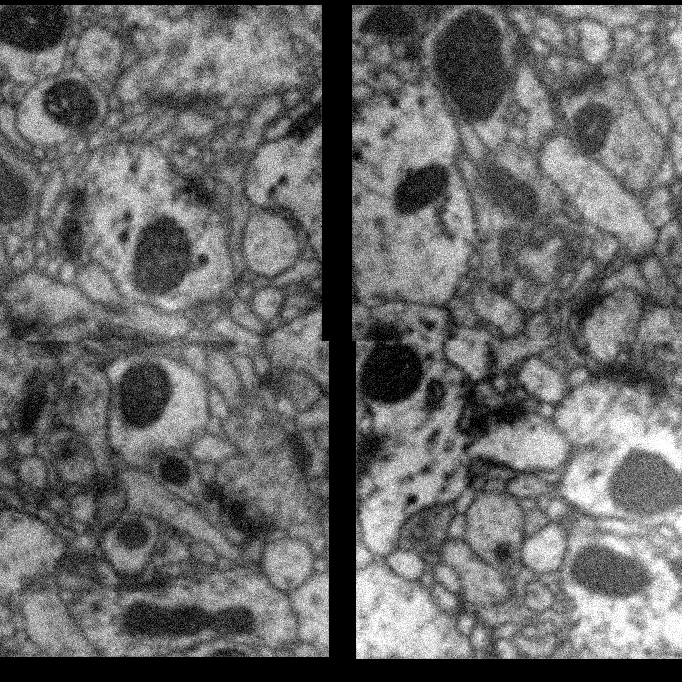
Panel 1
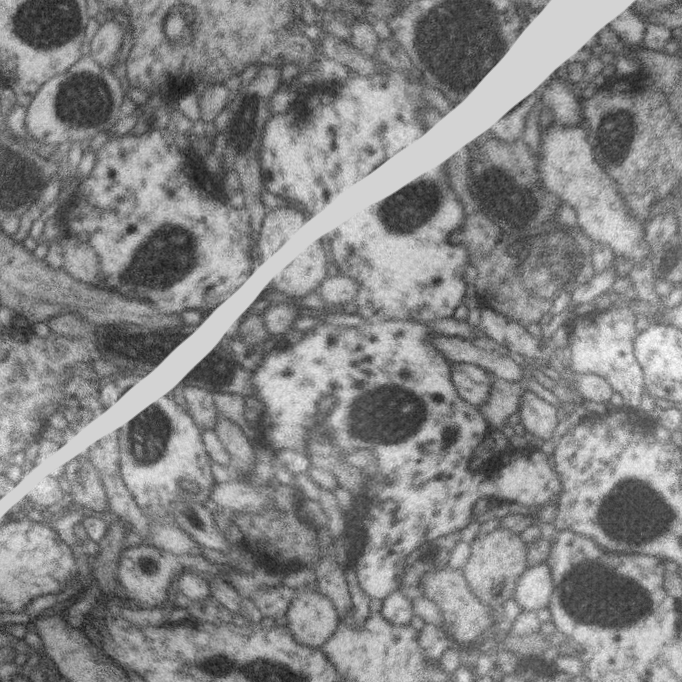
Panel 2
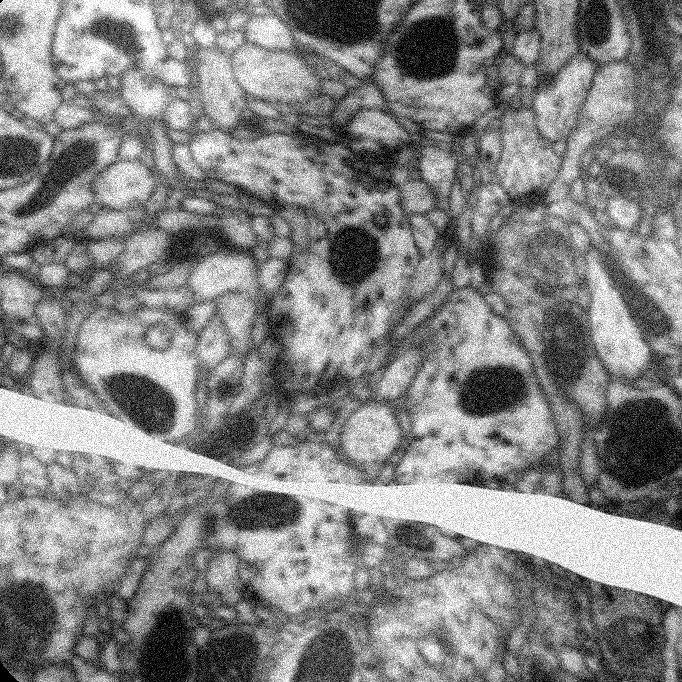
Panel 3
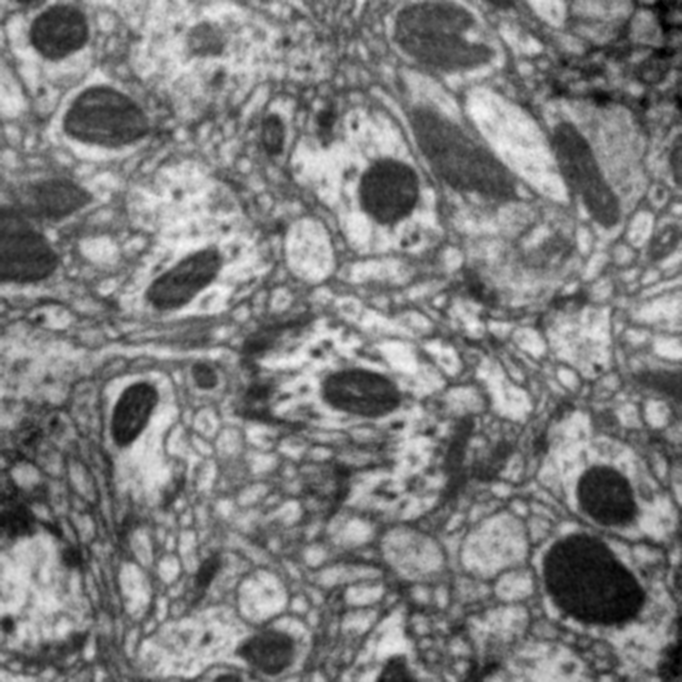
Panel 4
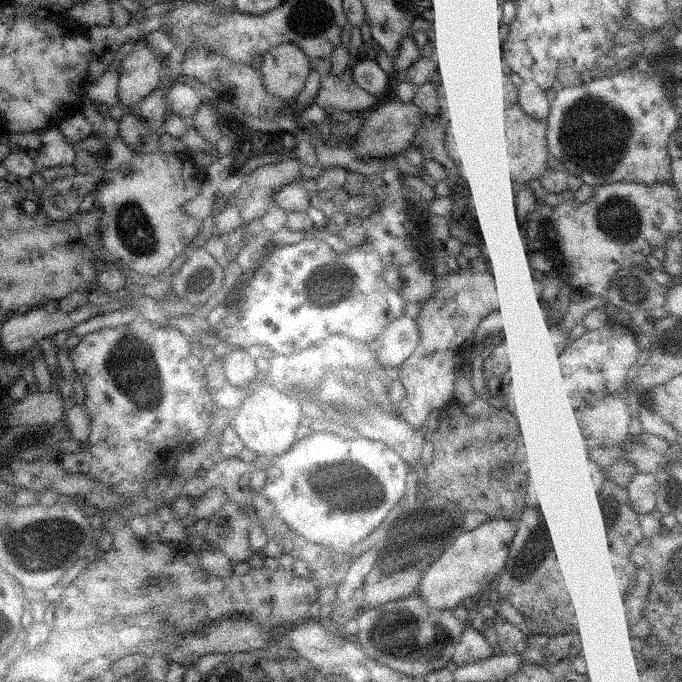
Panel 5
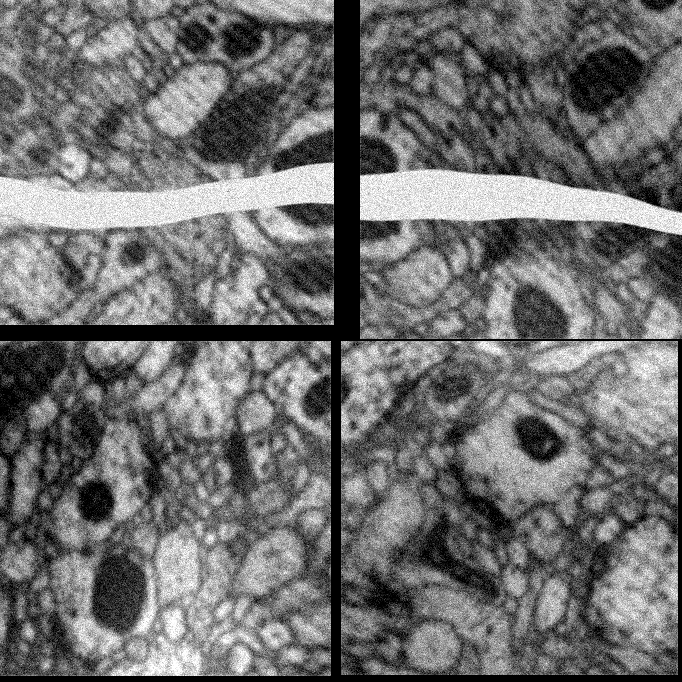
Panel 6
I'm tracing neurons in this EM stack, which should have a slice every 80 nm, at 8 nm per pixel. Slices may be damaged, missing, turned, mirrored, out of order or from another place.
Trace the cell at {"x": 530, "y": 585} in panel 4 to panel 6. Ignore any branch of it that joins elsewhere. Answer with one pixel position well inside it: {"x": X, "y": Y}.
{"x": 173, "y": 622}

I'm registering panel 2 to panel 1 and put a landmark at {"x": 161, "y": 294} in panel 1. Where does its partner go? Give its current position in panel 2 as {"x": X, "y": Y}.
{"x": 165, "y": 287}

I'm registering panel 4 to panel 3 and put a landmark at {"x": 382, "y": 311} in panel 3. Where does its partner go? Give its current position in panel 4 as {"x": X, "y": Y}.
{"x": 368, "y": 332}

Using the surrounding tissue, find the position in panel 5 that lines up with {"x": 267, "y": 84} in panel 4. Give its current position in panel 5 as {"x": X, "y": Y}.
{"x": 223, "y": 574}

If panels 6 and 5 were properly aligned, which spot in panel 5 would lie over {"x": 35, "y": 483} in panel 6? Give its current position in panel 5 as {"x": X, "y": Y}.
{"x": 680, "y": 250}

